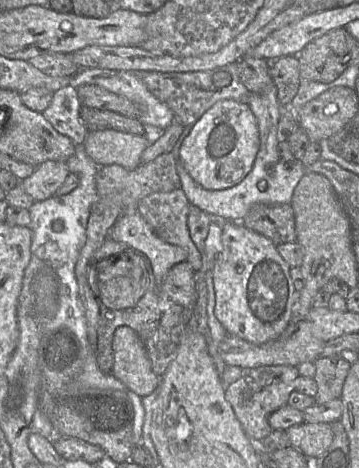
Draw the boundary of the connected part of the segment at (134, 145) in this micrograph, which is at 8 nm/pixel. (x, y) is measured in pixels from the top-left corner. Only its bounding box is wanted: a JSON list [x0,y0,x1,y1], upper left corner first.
[84,129,150,170]

